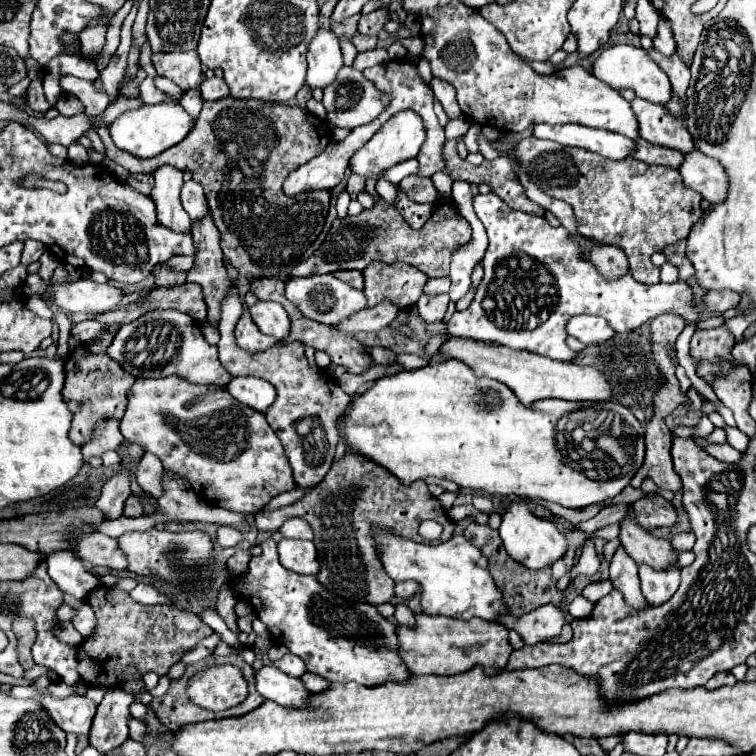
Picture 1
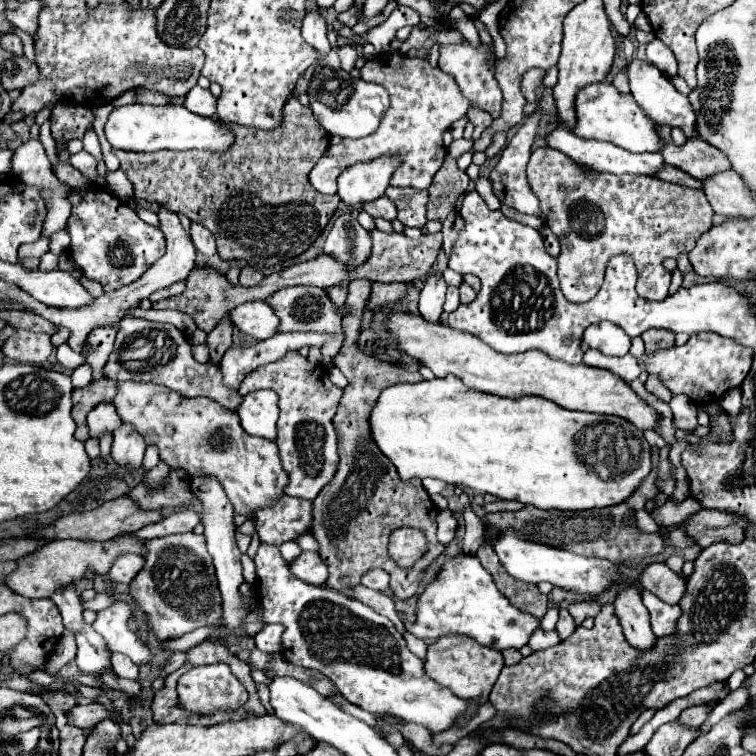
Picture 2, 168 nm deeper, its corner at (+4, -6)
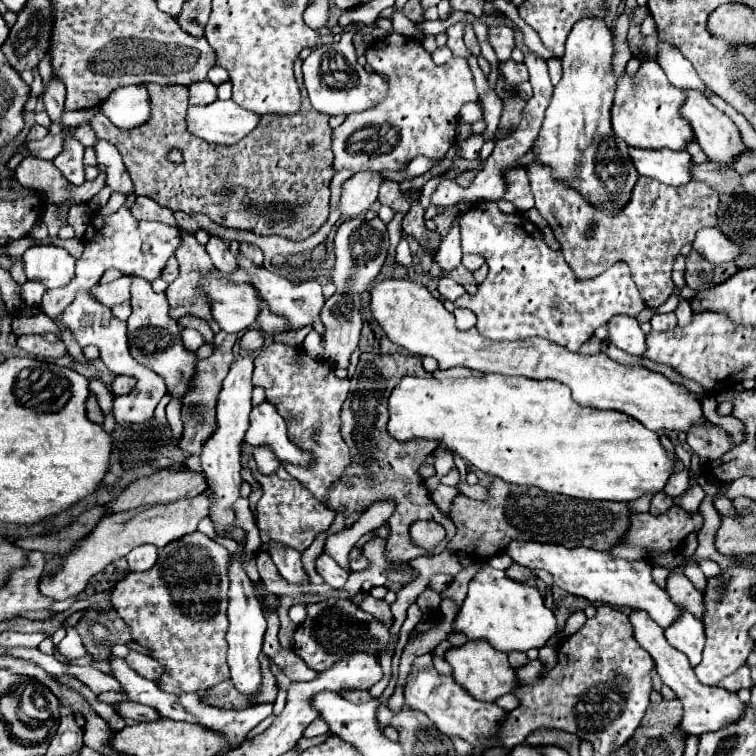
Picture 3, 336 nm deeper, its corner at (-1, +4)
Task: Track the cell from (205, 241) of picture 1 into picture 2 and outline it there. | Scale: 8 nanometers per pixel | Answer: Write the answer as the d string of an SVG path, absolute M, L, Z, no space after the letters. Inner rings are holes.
M228 313L218 321L218 327L214 327L214 331L208 333L206 337L206 343L210 347L210 359L214 363L218 363L224 355L224 351L232 345L232 329L234 325L230 323L230 317Z

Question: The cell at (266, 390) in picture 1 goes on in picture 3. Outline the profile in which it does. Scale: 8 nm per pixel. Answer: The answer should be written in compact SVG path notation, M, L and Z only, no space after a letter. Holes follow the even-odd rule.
M263 401L251 411L251 425L245 435L245 443L253 447L269 447L275 457L283 463L293 463L297 467L309 467L315 463L315 457L289 441L287 427L277 409Z

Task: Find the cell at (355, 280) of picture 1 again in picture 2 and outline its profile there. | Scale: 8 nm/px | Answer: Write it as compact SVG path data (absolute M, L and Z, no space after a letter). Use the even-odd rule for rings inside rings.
M334 285L330 289L326 289L326 293L330 295L330 299L336 303L336 305L342 305L346 301L346 295L348 295L348 287L342 287L342 285Z

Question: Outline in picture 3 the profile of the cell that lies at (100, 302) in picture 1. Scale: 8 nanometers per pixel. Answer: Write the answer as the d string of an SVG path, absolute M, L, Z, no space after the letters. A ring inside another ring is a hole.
M35 243L23 253L25 273L31 281L41 281L45 287L65 287L75 275L75 257L63 247Z

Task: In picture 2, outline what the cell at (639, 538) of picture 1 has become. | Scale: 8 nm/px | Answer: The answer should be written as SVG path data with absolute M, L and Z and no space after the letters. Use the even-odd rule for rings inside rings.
M664 561L646 565L638 575L638 583L642 589L648 589L658 599L672 605L676 605L682 599L686 589L686 581L680 575L674 575L674 571L670 571L670 567L664 565Z

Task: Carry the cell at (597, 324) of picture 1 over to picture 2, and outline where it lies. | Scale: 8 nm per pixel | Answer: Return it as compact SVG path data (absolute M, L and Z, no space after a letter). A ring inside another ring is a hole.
M600 321L586 327L582 343L586 343L590 349L602 351L604 355L616 355L616 357L626 355L630 349L630 337L610 321Z

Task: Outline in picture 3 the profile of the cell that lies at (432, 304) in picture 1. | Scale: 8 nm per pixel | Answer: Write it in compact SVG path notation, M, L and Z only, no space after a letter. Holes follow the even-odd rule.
M467 209L463 211L457 211L455 219L453 219L453 225L449 229L449 233L445 235L437 255L435 255L435 263L443 269L443 271L451 271L453 267L457 267L461 263L461 241L459 241L459 217L467 213Z

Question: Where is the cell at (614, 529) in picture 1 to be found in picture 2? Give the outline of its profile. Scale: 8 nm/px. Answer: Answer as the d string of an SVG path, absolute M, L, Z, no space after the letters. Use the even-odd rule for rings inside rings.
M700 509L698 513L684 519L682 529L688 537L692 537L700 547L708 547L710 543L728 541L728 543L742 543L744 541L744 527L746 521L740 517L732 517L722 511L708 511Z

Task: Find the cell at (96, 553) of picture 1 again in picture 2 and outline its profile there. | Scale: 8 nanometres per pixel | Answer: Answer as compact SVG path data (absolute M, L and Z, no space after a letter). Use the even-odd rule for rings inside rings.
M118 555L118 559L112 563L106 575L116 583L130 583L138 575L142 565L144 565L142 555Z

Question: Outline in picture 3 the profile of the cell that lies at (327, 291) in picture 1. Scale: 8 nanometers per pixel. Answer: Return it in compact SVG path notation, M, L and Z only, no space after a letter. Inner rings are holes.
M241 253L237 255L237 261L241 265L241 269L245 269L251 277L251 285L261 293L261 297L269 303L271 311L273 313L279 313L279 315L285 315L289 319L289 323L293 325L293 329L299 329L303 325L311 325L313 319L317 319L321 315L321 309L323 309L323 293L321 293L321 285L319 281L305 281L301 285L291 285L287 279L267 271L265 267L259 267L255 265L253 261L247 261L247 257L243 257Z

